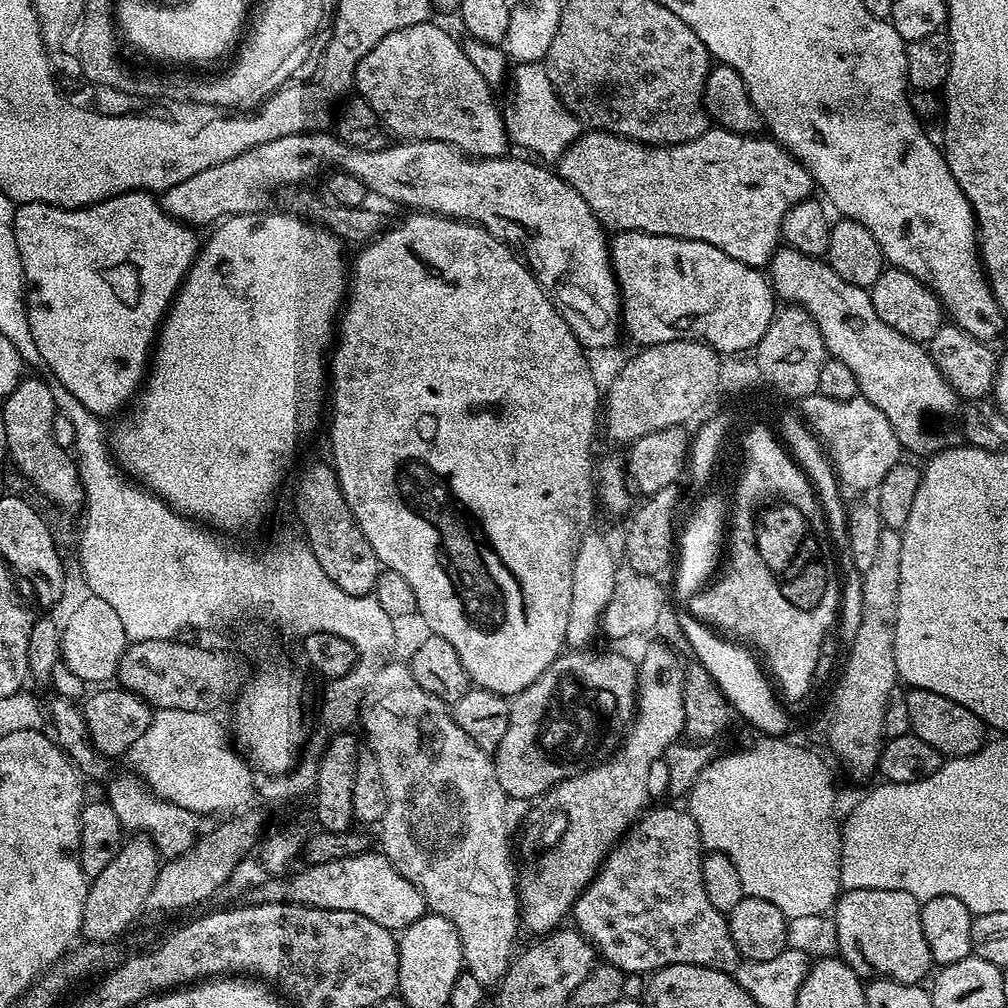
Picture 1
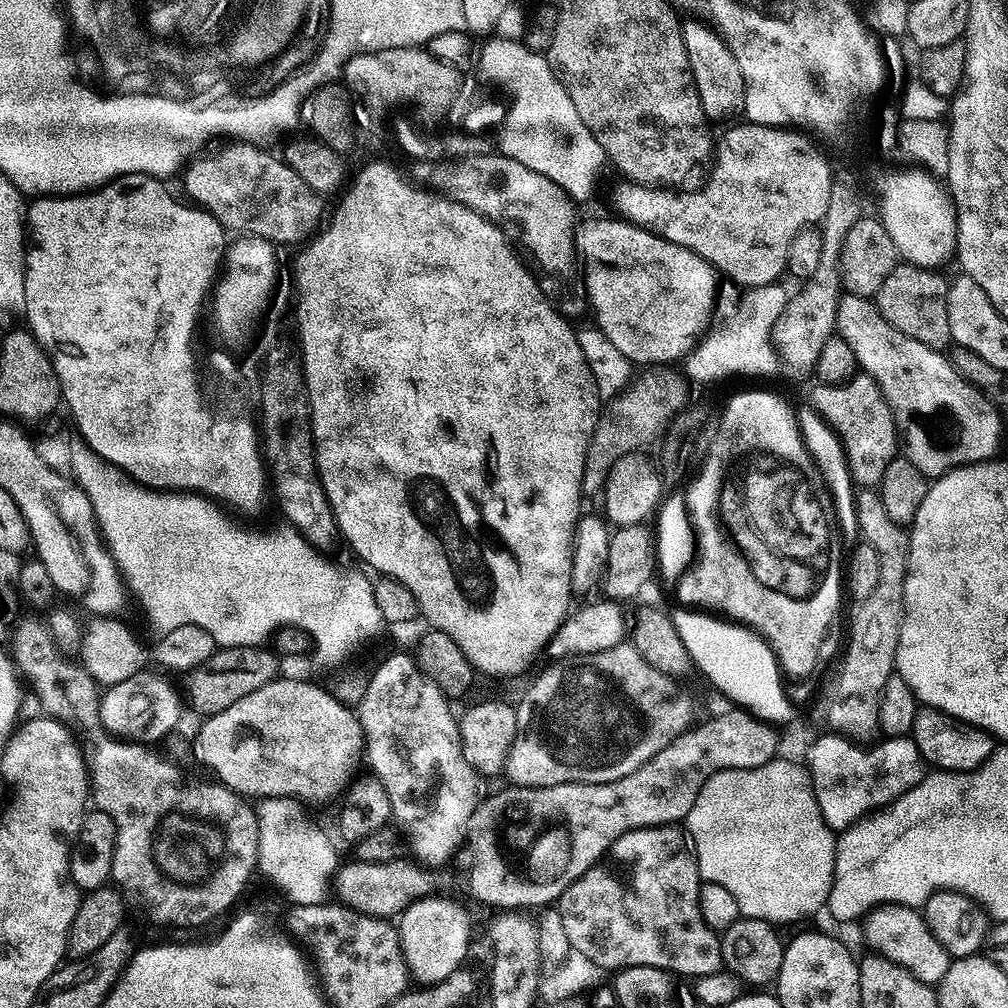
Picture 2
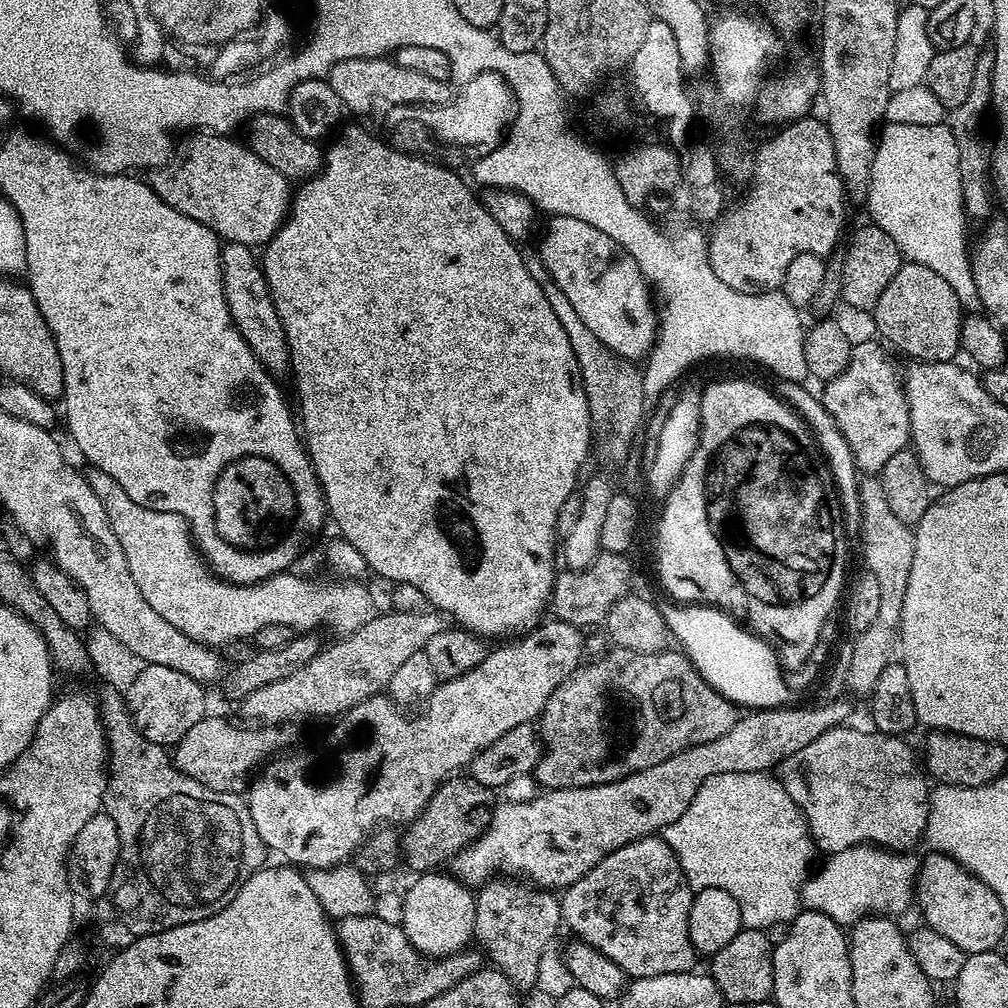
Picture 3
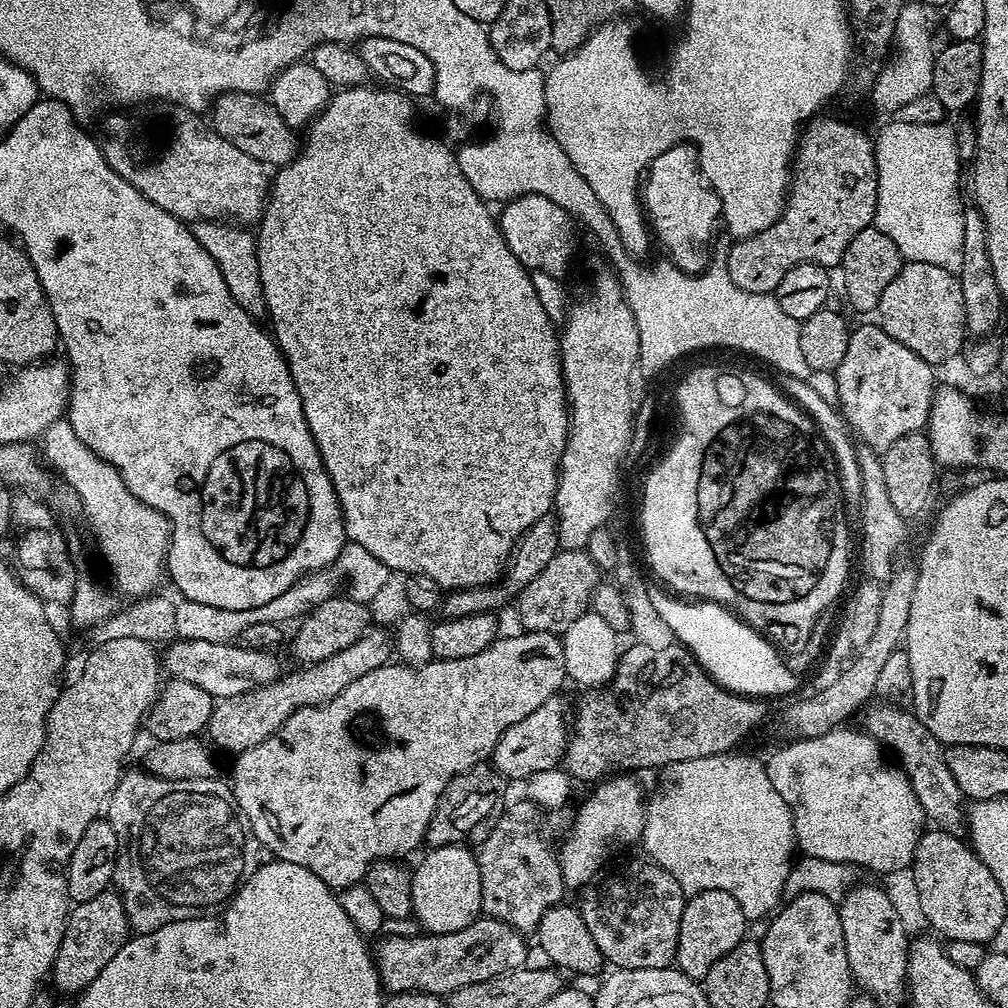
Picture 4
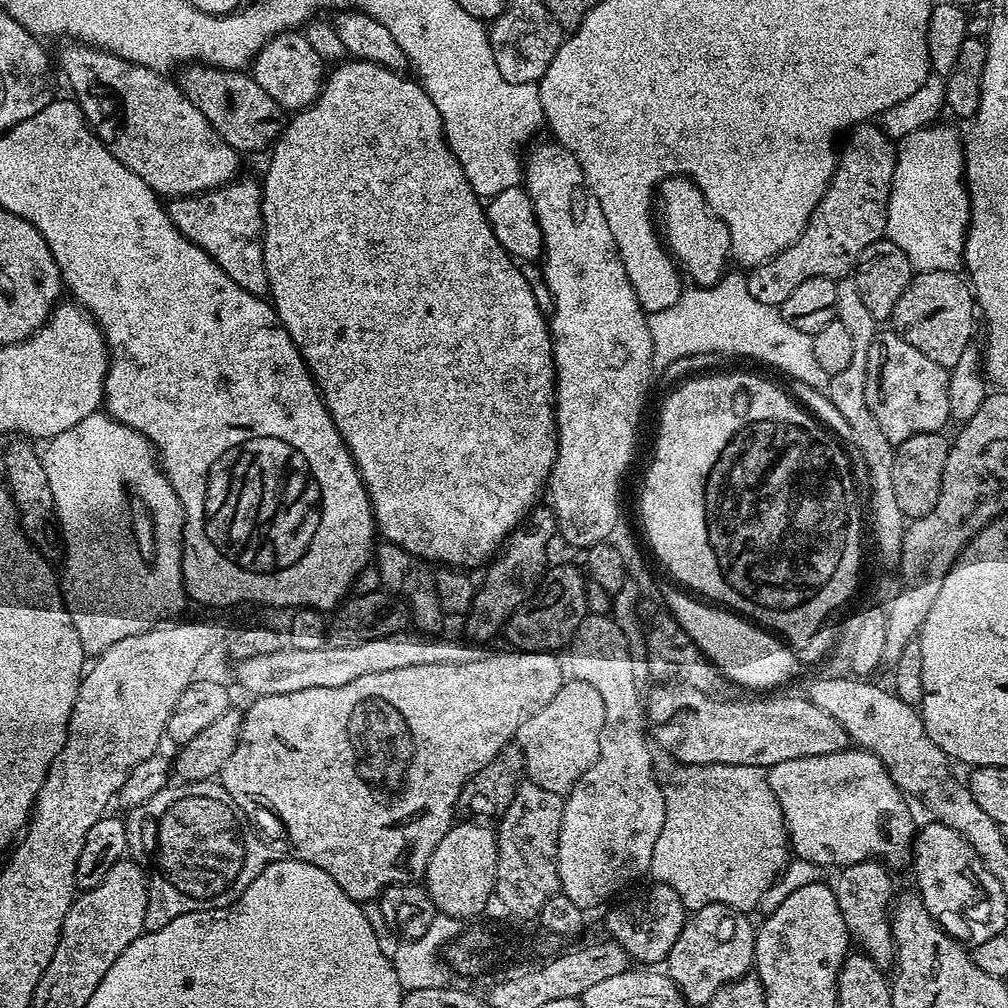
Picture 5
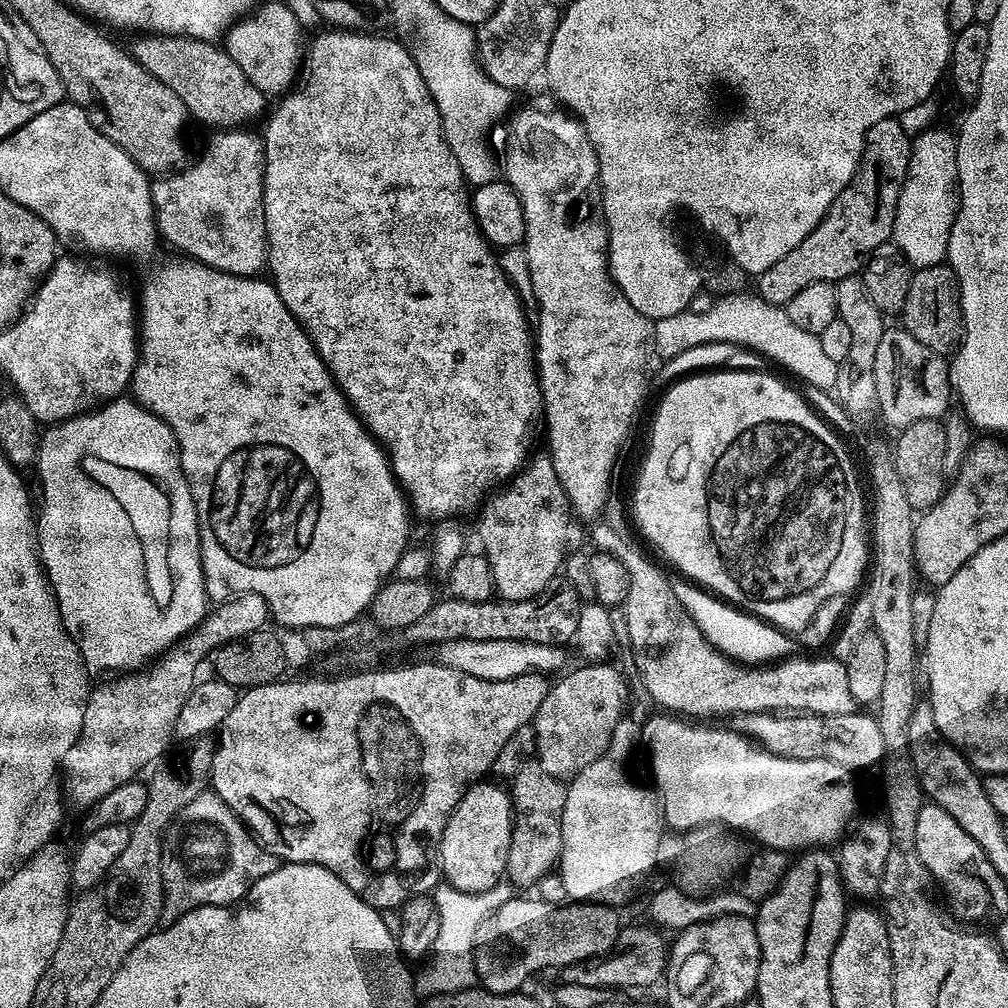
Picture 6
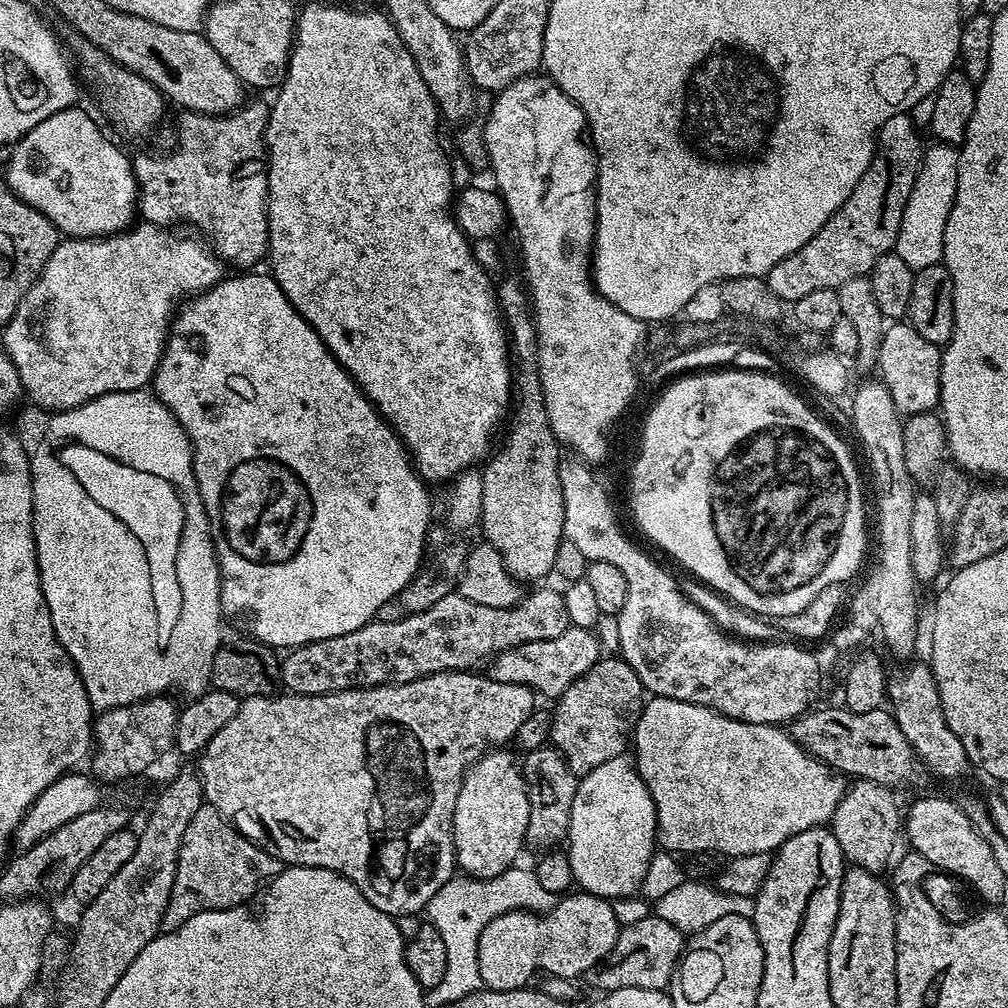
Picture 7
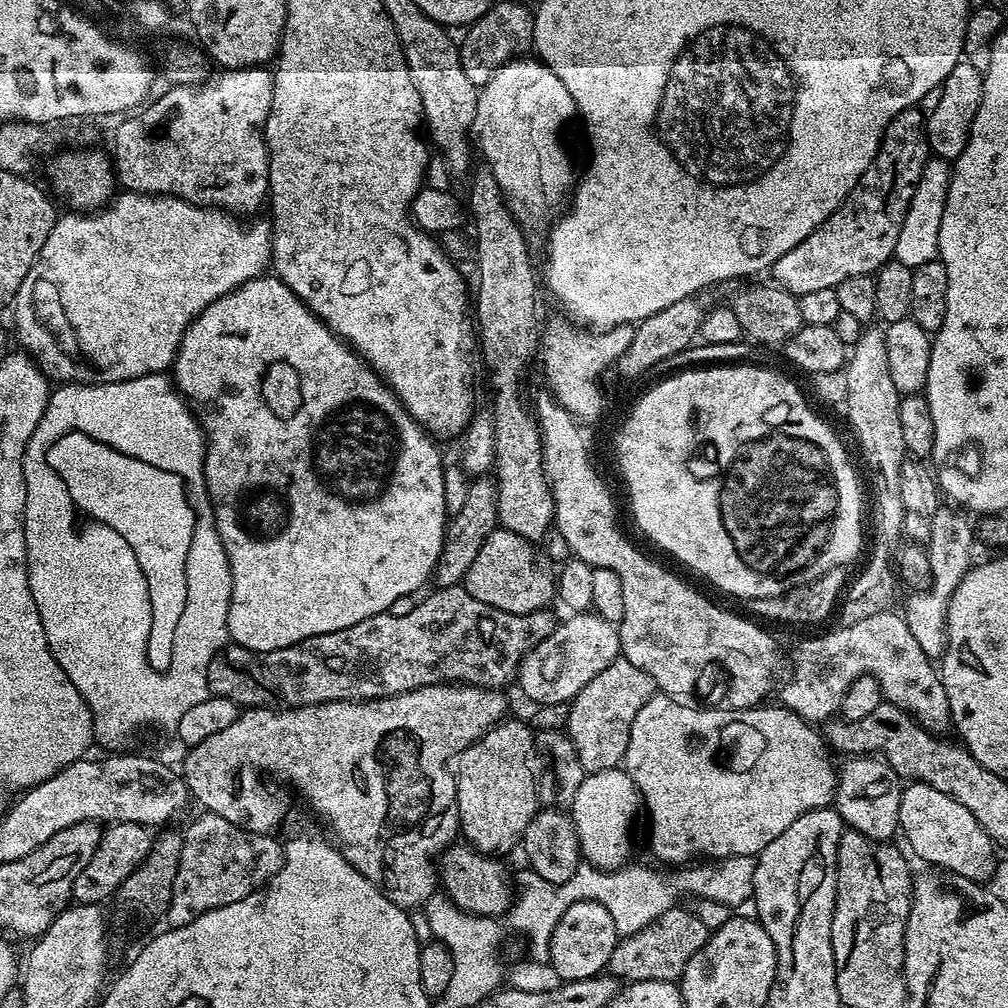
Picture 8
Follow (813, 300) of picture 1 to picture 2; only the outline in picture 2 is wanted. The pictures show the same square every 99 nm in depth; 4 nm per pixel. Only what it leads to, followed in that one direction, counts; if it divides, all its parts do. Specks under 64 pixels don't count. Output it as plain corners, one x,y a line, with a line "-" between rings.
841,295
836,310
835,335
841,336
846,346
854,350
857,365
880,387
892,407
903,455
918,466
923,476
945,476
952,468
990,460
999,453
996,451
1000,448
1000,412
987,400
989,397
964,378
941,349
926,346
890,326
869,297

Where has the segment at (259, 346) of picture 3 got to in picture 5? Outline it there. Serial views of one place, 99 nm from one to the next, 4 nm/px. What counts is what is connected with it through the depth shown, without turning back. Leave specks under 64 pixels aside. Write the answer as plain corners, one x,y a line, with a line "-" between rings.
237,178
220,188
198,192
195,196
178,196
166,211
176,229
194,242
242,290
255,296
267,297
268,275
264,261
264,219
260,209
261,185

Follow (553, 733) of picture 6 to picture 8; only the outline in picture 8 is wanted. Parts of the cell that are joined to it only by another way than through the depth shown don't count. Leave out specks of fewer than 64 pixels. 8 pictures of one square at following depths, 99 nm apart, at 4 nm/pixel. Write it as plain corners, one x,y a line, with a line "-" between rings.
623,658
606,666
606,670
602,670
594,678
590,678
586,686
582,686
580,693
570,702
566,734
578,750
578,758
585,773
614,768
623,761
634,718
638,718
638,710
642,710
642,706
650,702
653,694
654,685
650,674
638,670
638,666

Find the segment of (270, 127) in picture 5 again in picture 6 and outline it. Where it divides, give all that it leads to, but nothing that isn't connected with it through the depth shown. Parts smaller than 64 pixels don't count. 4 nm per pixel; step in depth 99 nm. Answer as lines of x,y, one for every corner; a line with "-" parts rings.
144,34
137,40
140,41
136,48
131,49
132,57
143,68
150,70
158,82
166,82
166,86
170,86
170,90
182,98
193,121
201,120
202,123
209,124
212,130
240,130
251,125
248,124
251,120
265,115
264,92
258,90
258,86
246,78
246,74
242,74
234,58
230,58
230,54
215,43
195,40
189,36
159,34

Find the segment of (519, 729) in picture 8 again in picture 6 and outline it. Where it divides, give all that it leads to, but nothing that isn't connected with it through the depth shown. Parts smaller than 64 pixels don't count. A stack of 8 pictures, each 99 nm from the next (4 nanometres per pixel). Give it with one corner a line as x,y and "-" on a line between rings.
476,782
450,814
440,839
438,859
443,879
463,892
485,892
505,879
512,833
512,797
496,784

